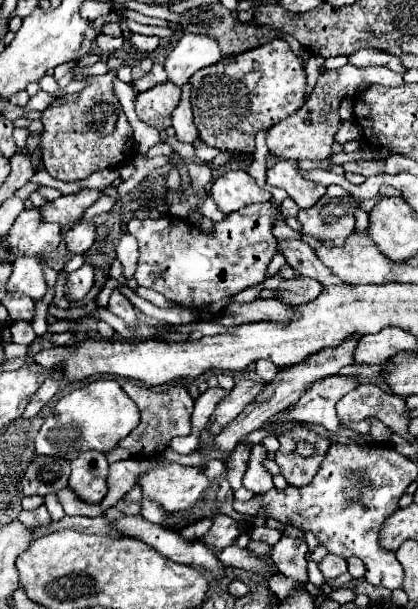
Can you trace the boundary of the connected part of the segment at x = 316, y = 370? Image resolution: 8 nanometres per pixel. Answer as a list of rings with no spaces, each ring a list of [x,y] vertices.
[[[350,336],[350,338],[346,338],[346,340],[344,340],[340,346],[336,346],[336,348],[324,348],[324,350],[320,350],[320,352],[308,356],[308,358],[306,358],[304,362],[300,362],[300,364],[294,364],[294,366],[290,366],[290,368],[286,368],[286,370],[280,370],[278,376],[270,382],[270,386],[268,386],[266,390],[262,390],[258,402],[254,402],[254,406],[248,406],[234,422],[230,422],[230,424],[214,438],[214,446],[220,448],[222,452],[234,450],[236,444],[238,444],[248,432],[258,430],[266,420],[270,420],[272,416],[276,416],[278,412],[282,412],[282,410],[288,408],[290,404],[296,404],[296,402],[300,400],[300,396],[302,396],[314,382],[324,380],[324,378],[328,378],[328,376],[334,376],[334,374],[338,374],[344,366],[354,364],[354,350],[356,350],[358,338],[360,338],[360,336],[354,336],[354,338]]]

